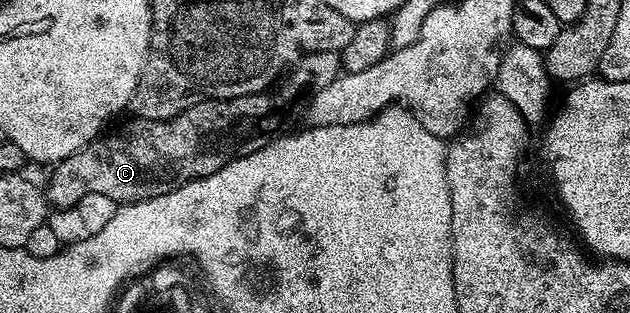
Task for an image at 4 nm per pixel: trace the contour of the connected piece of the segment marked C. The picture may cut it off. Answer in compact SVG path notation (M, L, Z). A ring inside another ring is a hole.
M306 52L301 57L301 61L293 65L288 75L280 81L279 87L272 94L240 96L230 100L204 100L183 110L170 120L130 119L131 122L126 126L125 132L117 132L114 136L102 135L92 140L86 148L80 148L75 154L52 165L53 173L49 176L49 188L47 187L48 203L54 209L73 210L76 209L79 198L83 198L83 194L107 194L107 198L111 198L118 206L134 204L143 202L147 198L159 198L159 194L174 192L176 188L192 180L207 178L215 174L215 170L223 170L223 166L227 166L232 160L238 160L247 154L255 154L255 150L263 150L273 143L278 133L288 133L292 129L289 127L296 120L302 119L307 93L323 90L323 86L335 82L335 78L341 75L342 71L338 53Z

